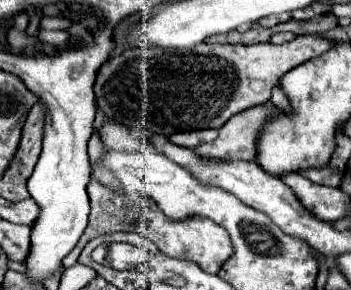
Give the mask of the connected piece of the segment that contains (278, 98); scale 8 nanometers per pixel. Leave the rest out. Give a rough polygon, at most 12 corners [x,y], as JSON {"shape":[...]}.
{"shape":[[279,83],[273,89],[273,101],[277,107],[291,109],[289,97]]}

